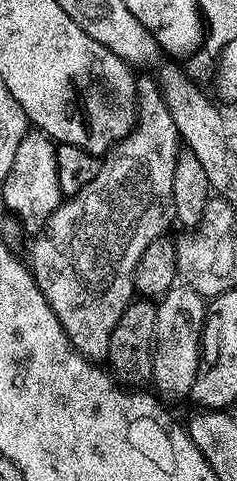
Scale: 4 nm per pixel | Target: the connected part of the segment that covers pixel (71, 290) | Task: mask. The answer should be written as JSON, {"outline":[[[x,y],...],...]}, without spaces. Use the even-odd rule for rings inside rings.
{"outline":[[[157,88],[147,93],[146,90],[139,92],[138,123],[132,132],[105,154],[96,179],[92,179],[92,183],[76,196],[65,198],[33,238],[28,265],[36,283],[40,291],[44,291],[44,299],[48,299],[74,349],[95,363],[108,355],[112,331],[135,296],[134,272],[136,263],[140,263],[140,255],[144,255],[144,247],[163,236],[170,221],[172,225],[175,220],[172,177],[179,152],[178,128],[166,106],[165,97]]]}

